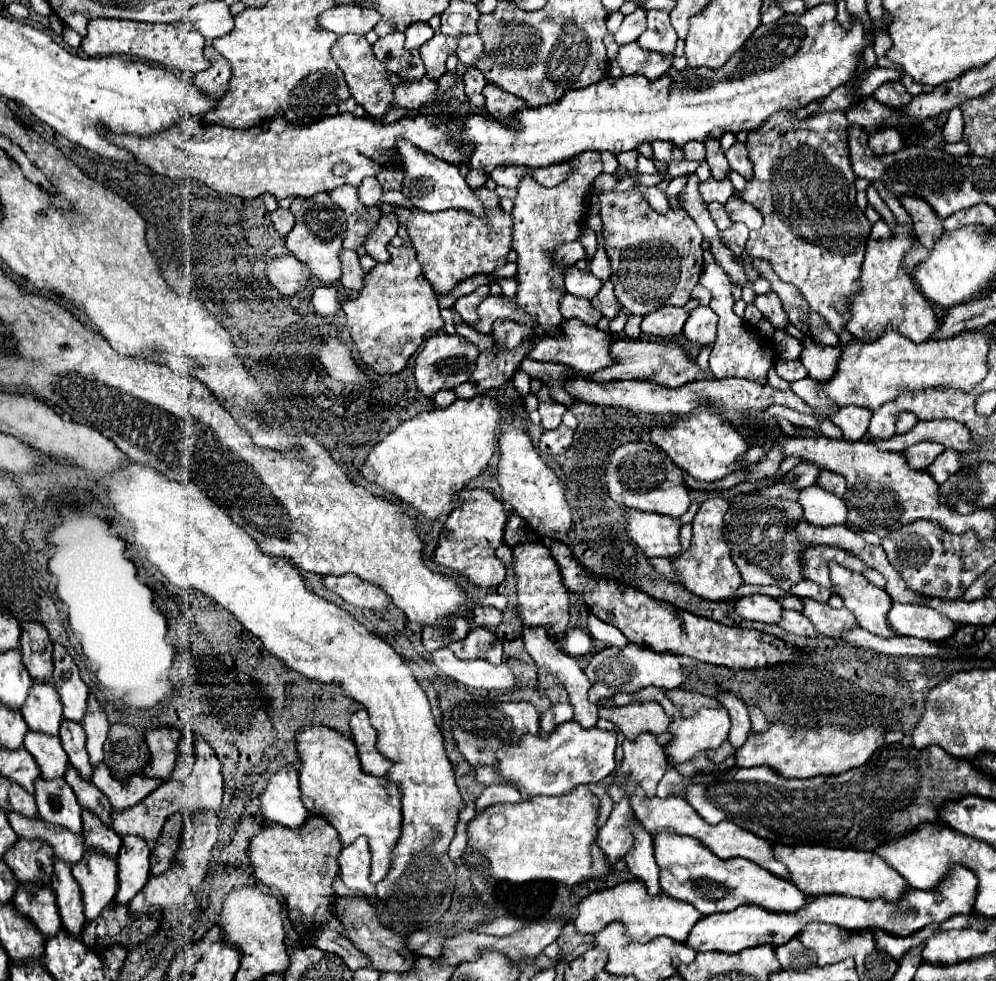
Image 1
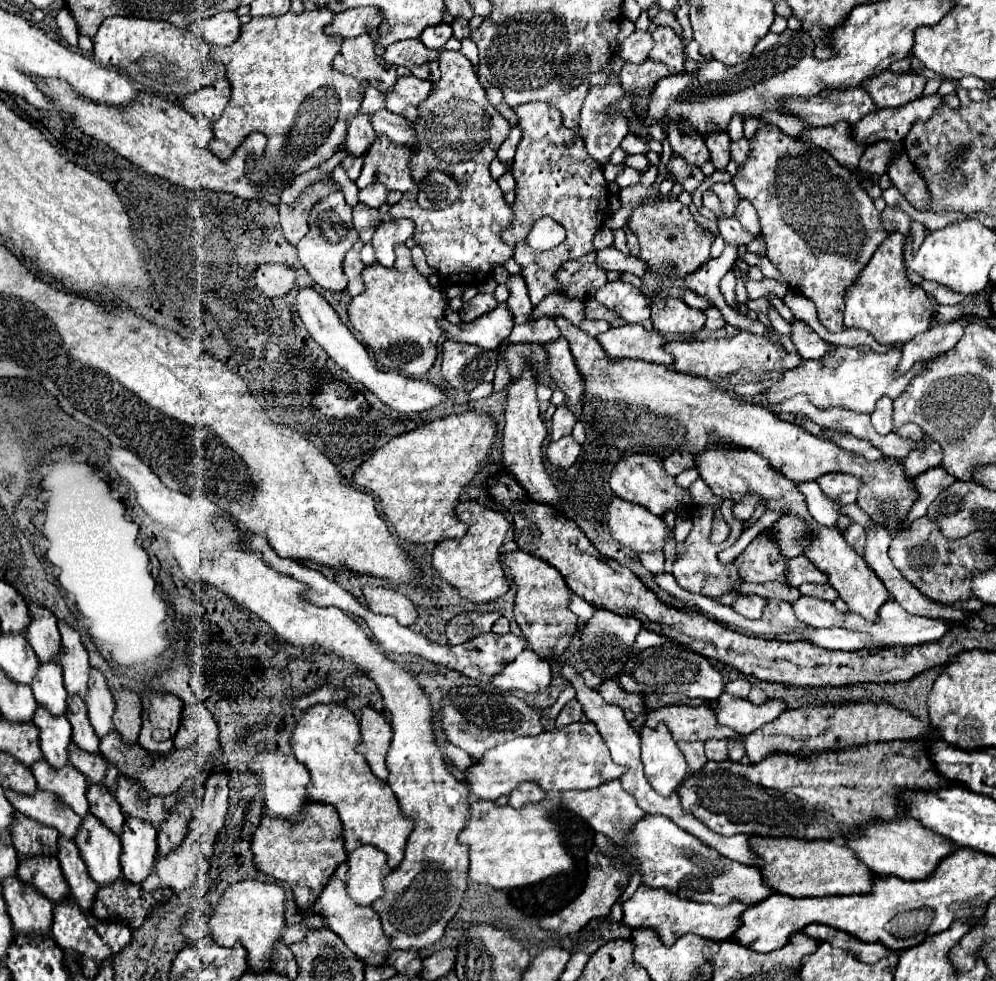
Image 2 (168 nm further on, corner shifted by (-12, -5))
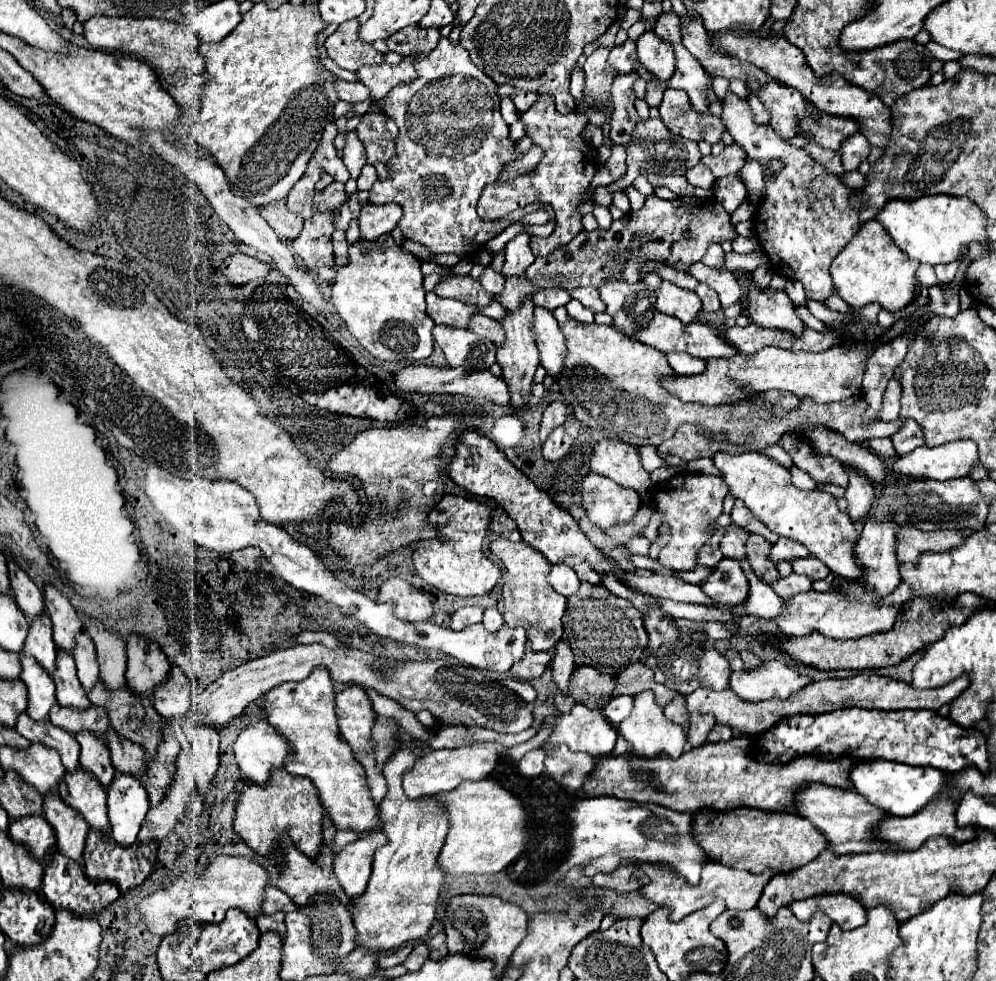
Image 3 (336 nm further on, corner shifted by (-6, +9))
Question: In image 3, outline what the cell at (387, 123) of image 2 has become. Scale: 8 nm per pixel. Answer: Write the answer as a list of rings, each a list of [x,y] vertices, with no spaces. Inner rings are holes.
[[[334,78],[334,90],[336,90],[338,98],[348,102],[348,104],[362,102],[362,100],[370,98],[368,88],[362,82],[346,82],[346,80],[340,80],[340,78]]]

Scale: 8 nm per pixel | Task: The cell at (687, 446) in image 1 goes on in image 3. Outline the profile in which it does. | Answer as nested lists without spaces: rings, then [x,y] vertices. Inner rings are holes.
[[[718,452],[714,456],[714,466],[722,472],[730,494],[740,498],[772,532],[804,544],[810,554],[822,560],[834,574],[856,580],[864,572],[856,564],[853,554],[860,535],[850,522],[850,516],[838,510],[836,498],[832,494],[820,490],[798,490],[790,482],[790,472],[784,466],[758,452],[744,452],[736,456]]]

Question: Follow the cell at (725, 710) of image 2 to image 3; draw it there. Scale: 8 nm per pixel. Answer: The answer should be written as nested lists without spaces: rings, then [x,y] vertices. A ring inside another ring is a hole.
[[[766,660],[754,670],[734,672],[730,688],[748,702],[760,702],[770,698],[786,700],[796,690],[802,690],[812,682],[810,676],[796,672],[784,660]]]

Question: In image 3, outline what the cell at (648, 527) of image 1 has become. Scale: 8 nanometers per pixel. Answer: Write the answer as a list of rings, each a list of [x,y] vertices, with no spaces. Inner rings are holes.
[[[594,472],[582,480],[580,494],[590,522],[600,528],[630,522],[642,506],[636,490],[618,486],[616,482]]]

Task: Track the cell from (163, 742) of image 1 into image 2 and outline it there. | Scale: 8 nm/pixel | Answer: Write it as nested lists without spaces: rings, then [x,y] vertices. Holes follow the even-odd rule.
[[[148,694],[142,700],[140,746],[154,756],[174,750],[174,736],[182,724],[182,702],[170,694]]]

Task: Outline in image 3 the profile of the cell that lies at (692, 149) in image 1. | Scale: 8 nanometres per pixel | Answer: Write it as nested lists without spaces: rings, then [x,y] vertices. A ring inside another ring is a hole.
[[[666,90],[658,110],[666,128],[672,134],[688,140],[706,140],[710,144],[716,144],[726,130],[722,128],[720,118],[714,118],[710,114],[698,114],[690,106],[690,98],[686,98],[684,90]]]

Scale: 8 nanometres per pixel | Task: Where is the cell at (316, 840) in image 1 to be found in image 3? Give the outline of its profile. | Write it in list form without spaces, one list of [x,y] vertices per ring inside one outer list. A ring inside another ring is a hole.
[[[282,768],[270,774],[270,782],[266,786],[254,786],[250,780],[244,782],[244,790],[236,804],[234,830],[258,854],[268,854],[280,844],[282,836],[288,834],[292,844],[312,858],[322,844],[322,816],[324,808],[314,784],[308,778],[292,776]]]

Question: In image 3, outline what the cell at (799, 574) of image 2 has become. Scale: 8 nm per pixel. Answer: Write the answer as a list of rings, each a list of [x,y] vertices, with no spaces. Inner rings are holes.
[[[778,538],[768,554],[768,558],[772,562],[782,562],[782,560],[790,560],[790,558],[806,558],[806,556],[810,556],[806,546],[802,546],[800,542],[788,540],[788,538]]]

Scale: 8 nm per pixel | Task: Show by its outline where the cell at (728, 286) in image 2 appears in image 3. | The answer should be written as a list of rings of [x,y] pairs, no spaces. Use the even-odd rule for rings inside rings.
[[[712,242],[712,244],[708,246],[708,250],[706,250],[702,262],[704,262],[706,266],[710,266],[710,268],[722,268],[722,262],[724,262],[724,250],[720,248],[720,244],[714,244],[714,242]]]

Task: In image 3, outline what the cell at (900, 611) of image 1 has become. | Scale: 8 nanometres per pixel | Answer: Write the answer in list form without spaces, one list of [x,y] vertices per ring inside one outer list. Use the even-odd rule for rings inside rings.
[[[850,584],[844,586],[842,594],[836,592],[816,592],[810,590],[806,594],[798,594],[796,598],[782,600],[784,610],[780,618],[774,618],[776,626],[780,628],[782,634],[786,636],[806,636],[812,634],[814,630],[828,636],[828,638],[862,638],[866,634],[876,634],[890,630],[894,626],[898,614],[902,614],[900,606],[878,606],[876,600],[882,596],[872,592],[870,588],[862,588],[860,584]]]

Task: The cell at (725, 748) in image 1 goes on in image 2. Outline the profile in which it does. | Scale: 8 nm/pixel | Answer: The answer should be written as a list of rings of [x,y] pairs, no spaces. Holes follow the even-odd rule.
[[[708,740],[706,742],[706,758],[714,762],[728,760],[728,740]]]

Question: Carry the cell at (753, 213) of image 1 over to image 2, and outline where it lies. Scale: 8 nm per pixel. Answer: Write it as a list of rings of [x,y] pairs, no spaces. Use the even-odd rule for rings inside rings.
[[[740,200],[740,204],[736,206],[736,214],[734,214],[734,216],[740,220],[740,224],[742,224],[750,234],[754,234],[754,236],[760,234],[762,224],[760,224],[758,212],[756,212],[756,208],[754,208],[748,200]]]

